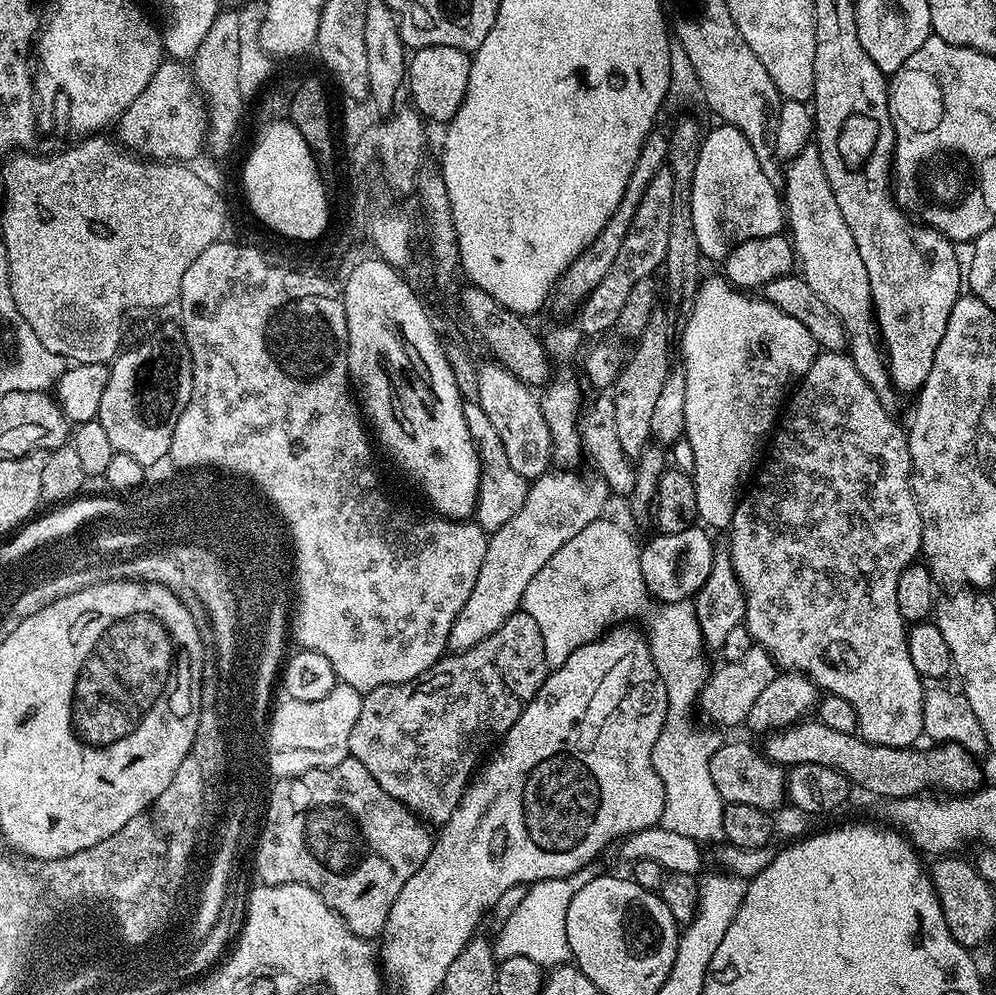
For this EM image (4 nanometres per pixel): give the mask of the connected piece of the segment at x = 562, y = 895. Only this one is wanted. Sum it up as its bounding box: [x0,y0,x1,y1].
[494,880,573,966]

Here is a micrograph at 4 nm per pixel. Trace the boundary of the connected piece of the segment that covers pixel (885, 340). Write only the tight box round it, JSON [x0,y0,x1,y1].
[863,229,964,393]

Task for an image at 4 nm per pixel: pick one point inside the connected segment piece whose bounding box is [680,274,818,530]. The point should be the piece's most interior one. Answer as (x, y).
(739, 354)

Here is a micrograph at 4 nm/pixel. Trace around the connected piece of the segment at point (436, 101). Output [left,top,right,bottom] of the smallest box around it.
[406,46,472,125]

